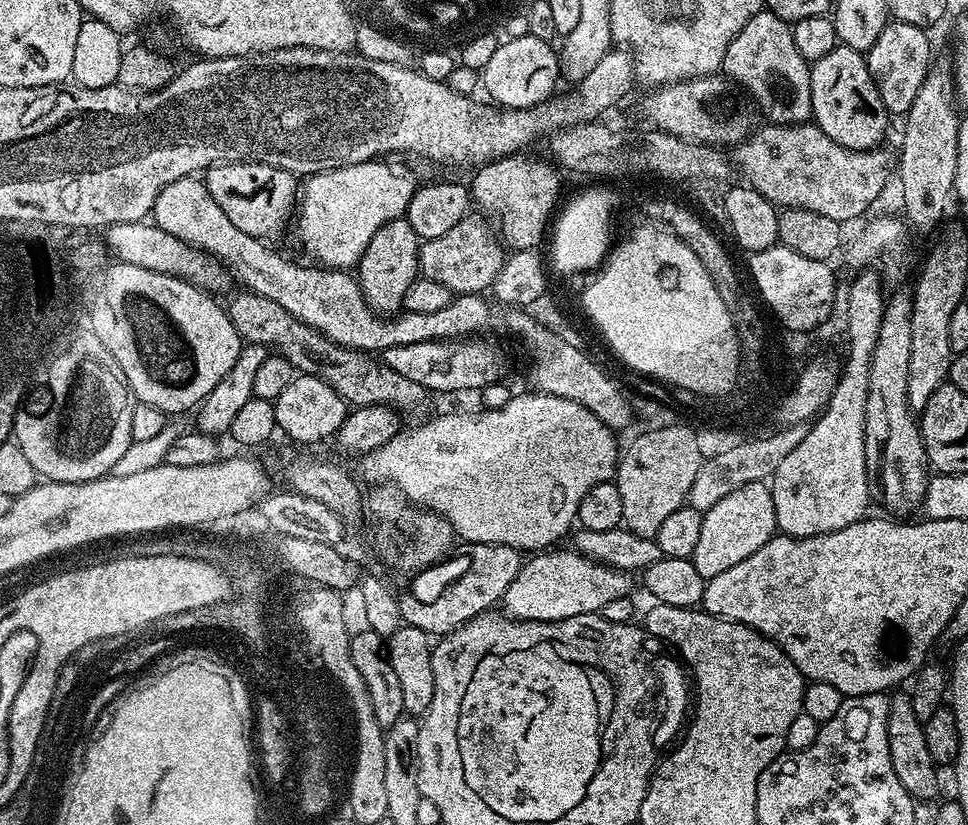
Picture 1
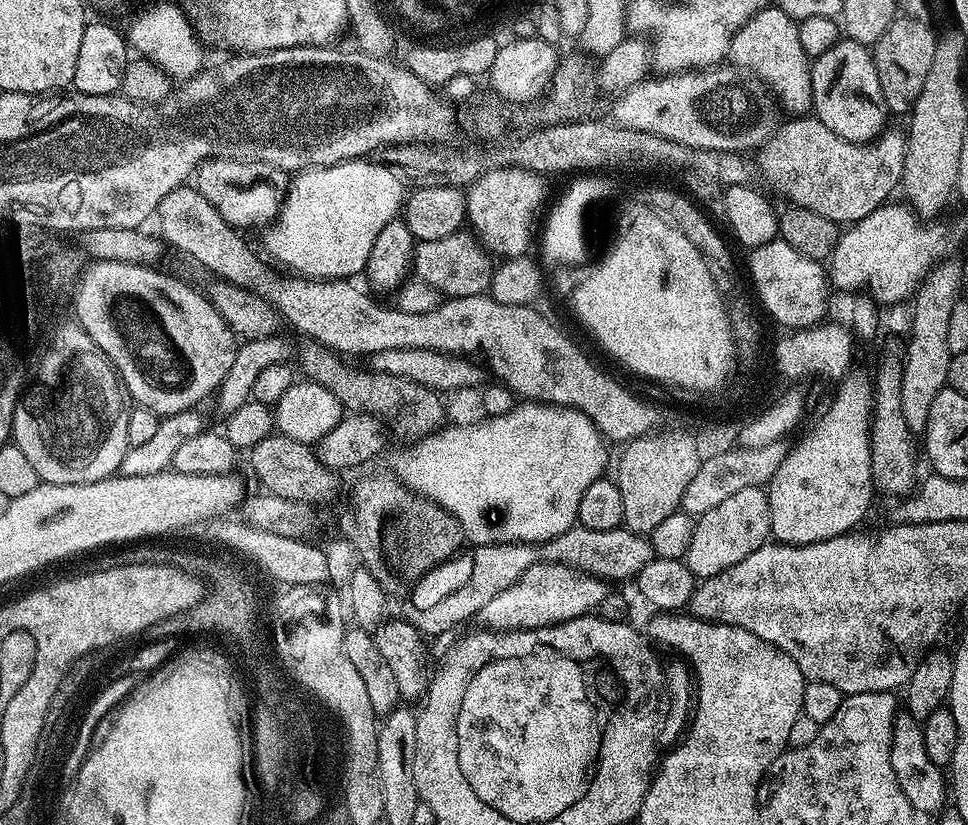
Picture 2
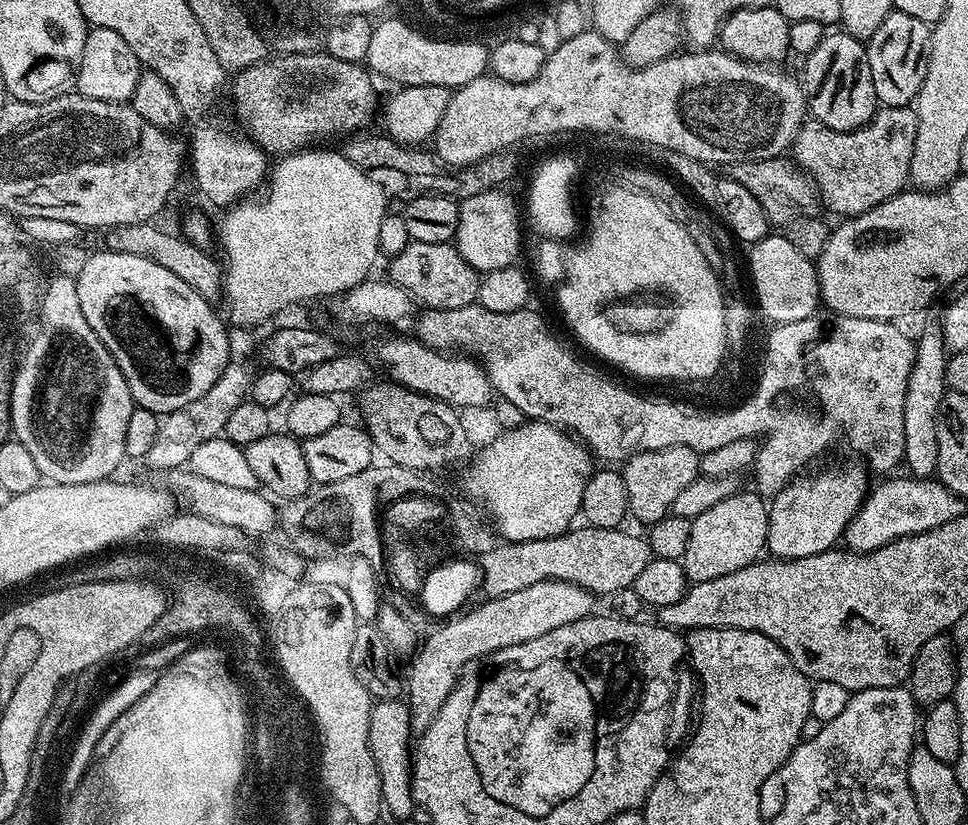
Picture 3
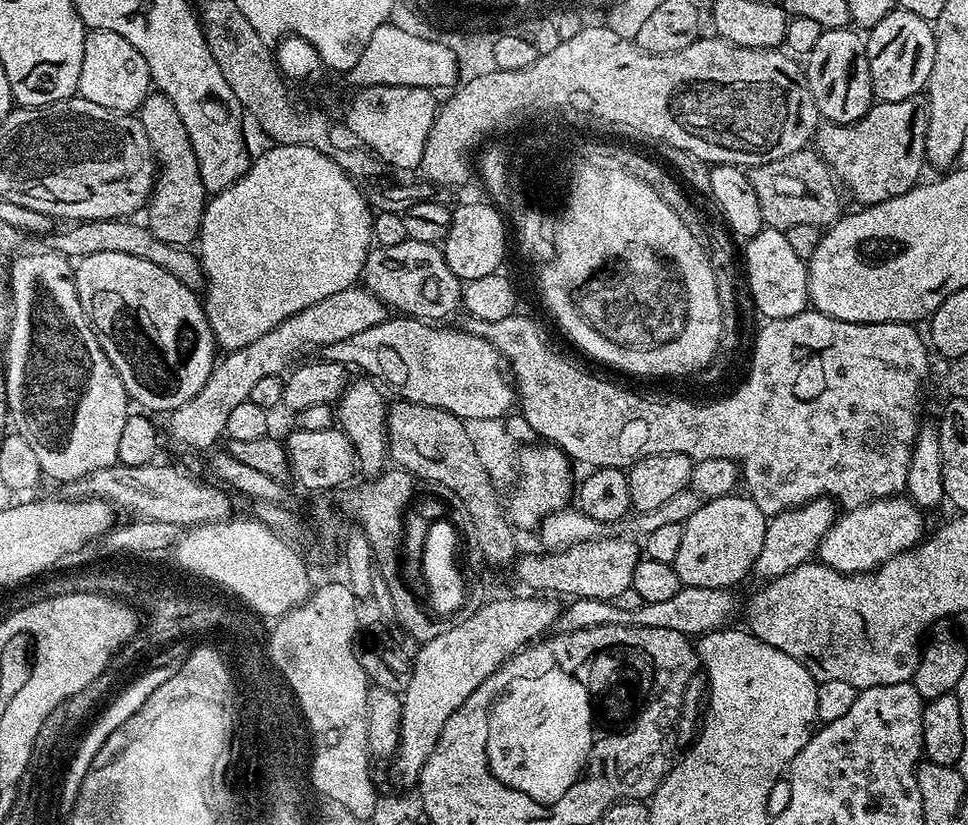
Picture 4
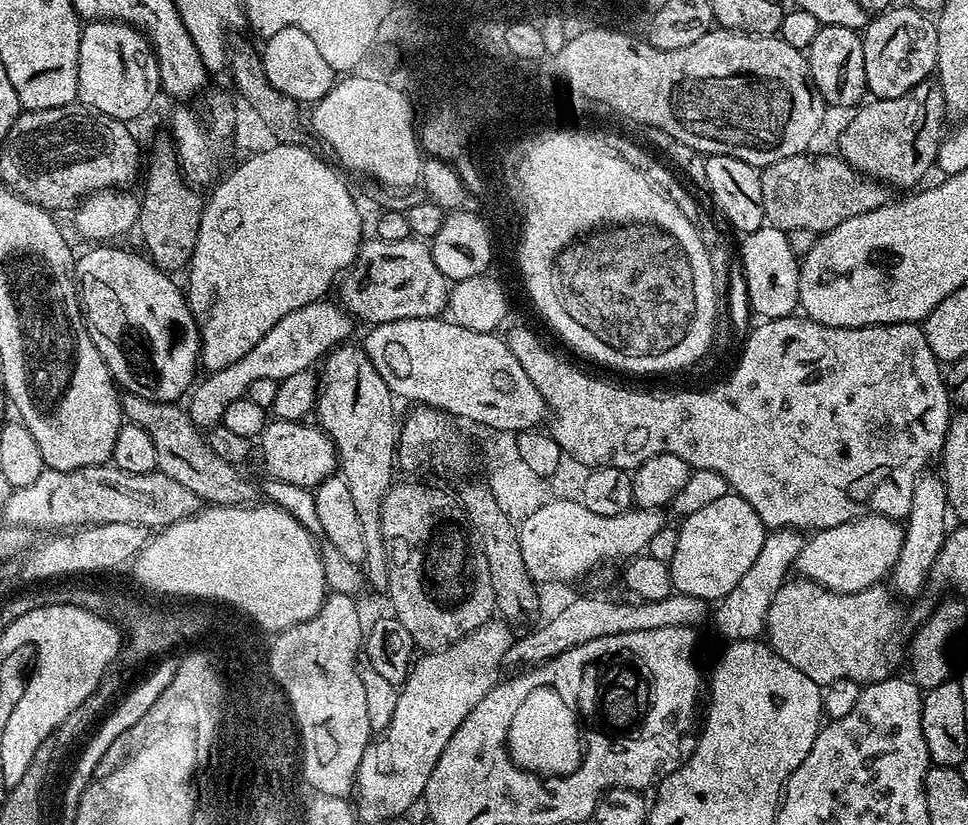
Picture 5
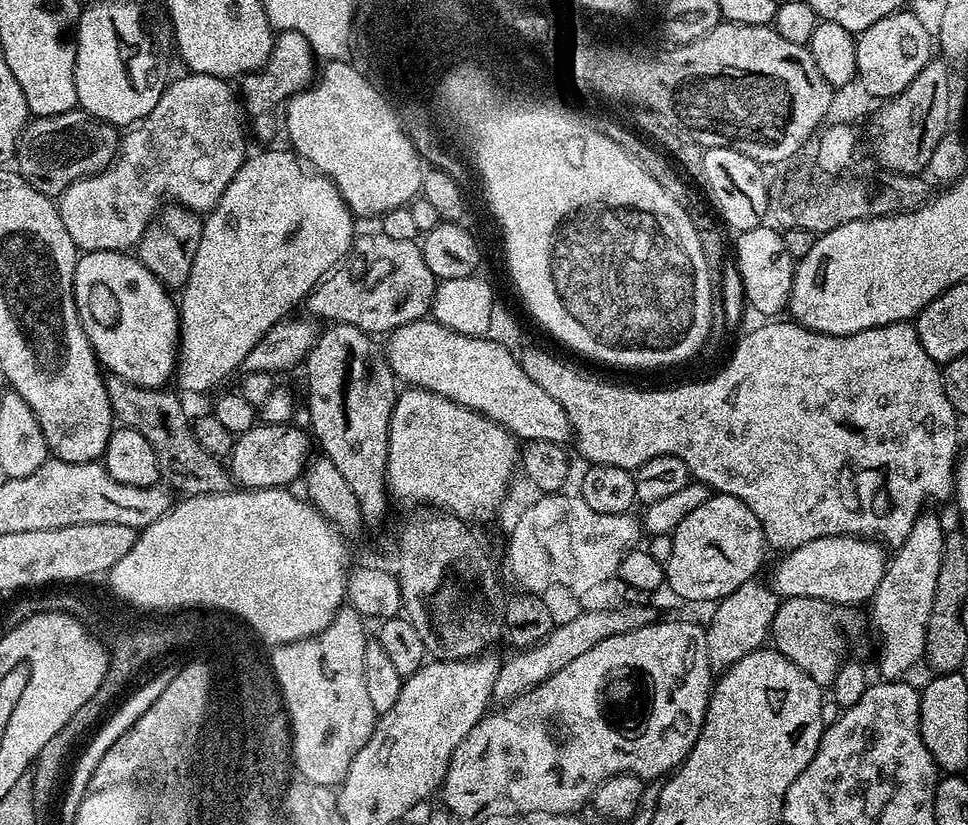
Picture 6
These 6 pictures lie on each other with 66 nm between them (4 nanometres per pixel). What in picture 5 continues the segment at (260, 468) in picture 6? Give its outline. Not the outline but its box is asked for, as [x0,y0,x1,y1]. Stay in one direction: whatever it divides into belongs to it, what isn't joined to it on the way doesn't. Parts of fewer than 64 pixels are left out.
[258,419,338,489]

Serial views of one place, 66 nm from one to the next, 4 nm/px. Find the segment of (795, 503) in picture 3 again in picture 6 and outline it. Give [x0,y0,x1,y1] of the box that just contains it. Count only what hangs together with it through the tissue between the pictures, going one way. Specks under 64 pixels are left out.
[706,579,782,674]

